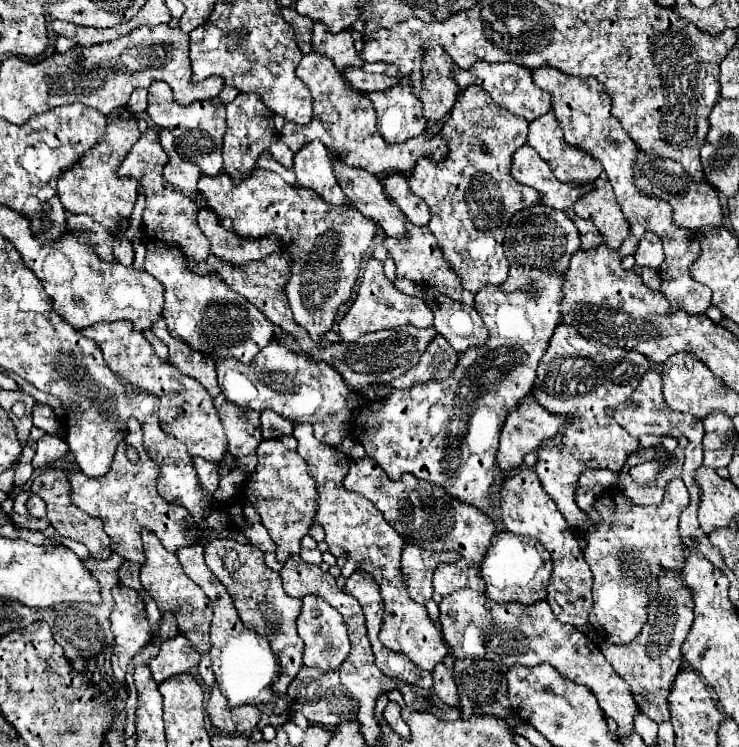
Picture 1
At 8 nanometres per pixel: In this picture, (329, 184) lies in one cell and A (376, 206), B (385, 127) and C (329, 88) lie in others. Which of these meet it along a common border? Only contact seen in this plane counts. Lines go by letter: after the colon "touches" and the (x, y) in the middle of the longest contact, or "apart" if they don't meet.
A: touches (336, 178)
B: apart
C: touches (311, 141)

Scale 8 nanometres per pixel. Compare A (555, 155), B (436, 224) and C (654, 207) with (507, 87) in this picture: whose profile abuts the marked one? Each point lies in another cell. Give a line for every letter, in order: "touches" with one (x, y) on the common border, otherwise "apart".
A: touches (539, 115)
B: touches (495, 101)
C: touches (542, 89)

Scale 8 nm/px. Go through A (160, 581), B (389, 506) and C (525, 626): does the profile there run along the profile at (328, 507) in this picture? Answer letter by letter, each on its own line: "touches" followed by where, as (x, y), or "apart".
A: apart
B: touches (372, 503)
C: touches (443, 635)

